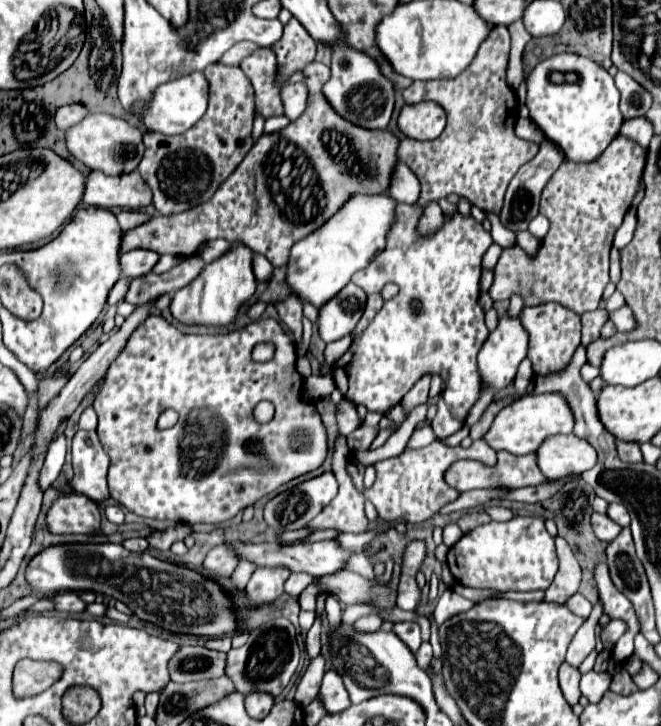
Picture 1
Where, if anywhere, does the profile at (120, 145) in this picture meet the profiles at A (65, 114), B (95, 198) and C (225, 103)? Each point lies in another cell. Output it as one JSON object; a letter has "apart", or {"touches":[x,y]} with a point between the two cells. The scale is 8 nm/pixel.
{"A":{"touches":[77,122]},"B":{"touches":[112,175]},"C":{"touches":[143,151]}}

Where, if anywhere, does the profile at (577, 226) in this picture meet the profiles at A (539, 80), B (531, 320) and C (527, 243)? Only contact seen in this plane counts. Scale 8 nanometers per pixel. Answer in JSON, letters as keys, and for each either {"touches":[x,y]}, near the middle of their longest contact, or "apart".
{"A":{"touches":[596,158]},"B":{"touches":[559,304]},"C":{"touches":[526,252]}}

